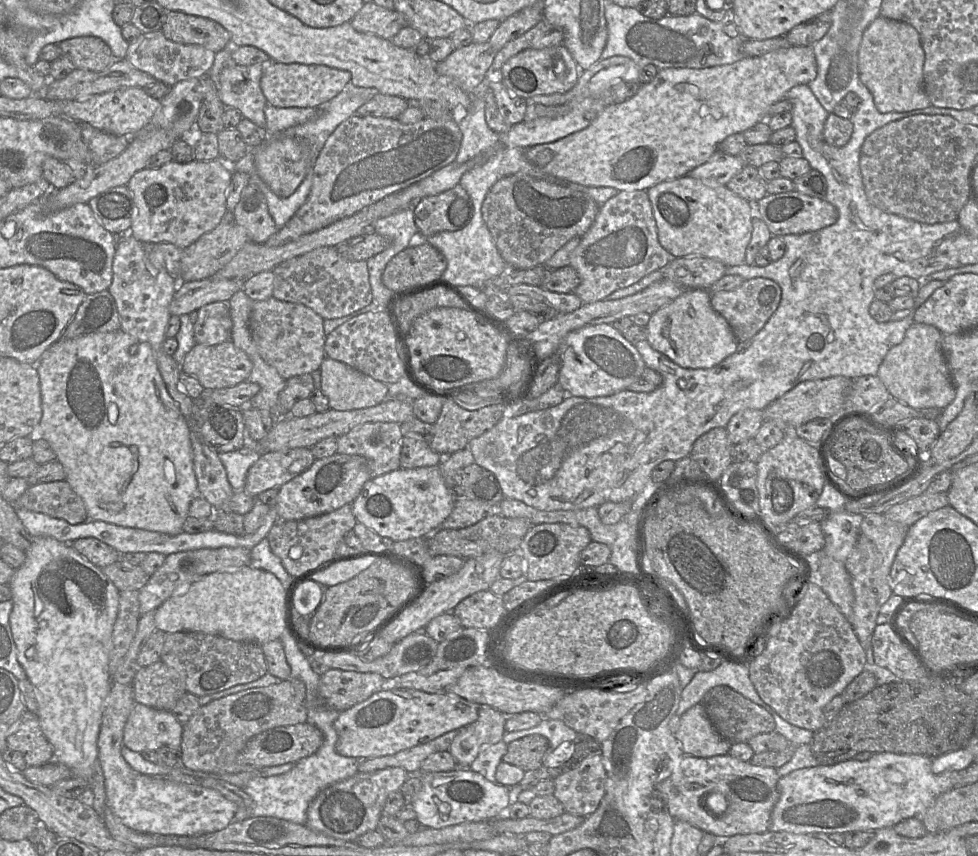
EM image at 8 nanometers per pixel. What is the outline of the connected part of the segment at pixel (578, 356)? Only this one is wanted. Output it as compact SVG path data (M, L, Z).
M598 324L585 326L570 332L562 341L557 351L561 359L561 367L558 374L558 384L568 395L593 398L610 396L623 390L627 390L643 373L646 368L639 351L631 344L621 332L611 324Z

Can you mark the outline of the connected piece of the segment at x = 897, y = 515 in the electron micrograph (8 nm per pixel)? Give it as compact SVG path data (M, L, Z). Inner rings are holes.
M923 493L893 505L883 514L891 521L910 527L928 513L947 505L947 493Z

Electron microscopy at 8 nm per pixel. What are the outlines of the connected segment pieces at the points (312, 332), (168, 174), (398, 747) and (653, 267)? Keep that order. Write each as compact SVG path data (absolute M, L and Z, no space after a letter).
M274 296L254 301L249 319L251 335L259 354L285 380L305 373L311 374L320 368L326 357L323 323L324 319L311 308L300 303L278 300Z
M223 160L198 161L189 163L170 161L160 168L144 168L136 172L127 184L133 194L134 209L132 214L131 234L141 241L150 243L171 243L187 248L203 234L212 231L227 213L227 191L231 182L233 168Z
M395 687L374 693L365 701L340 712L334 722L337 732L335 749L346 757L376 758L426 744L443 734L473 723L478 718L480 704L468 701L454 693L427 693L411 688Z
M645 190L619 191L617 195L600 206L593 225L570 254L569 265L580 277L580 284L574 293L584 304L604 300L612 292L628 287L651 272L664 268L673 259L672 254L659 243L657 225L648 193Z

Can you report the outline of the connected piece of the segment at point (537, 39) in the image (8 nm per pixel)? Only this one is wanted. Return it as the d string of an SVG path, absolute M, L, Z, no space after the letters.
M543 19L523 35L508 42L500 49L496 53L491 67L492 69L500 69L510 58L525 49L559 46L563 45L563 40L563 31Z

